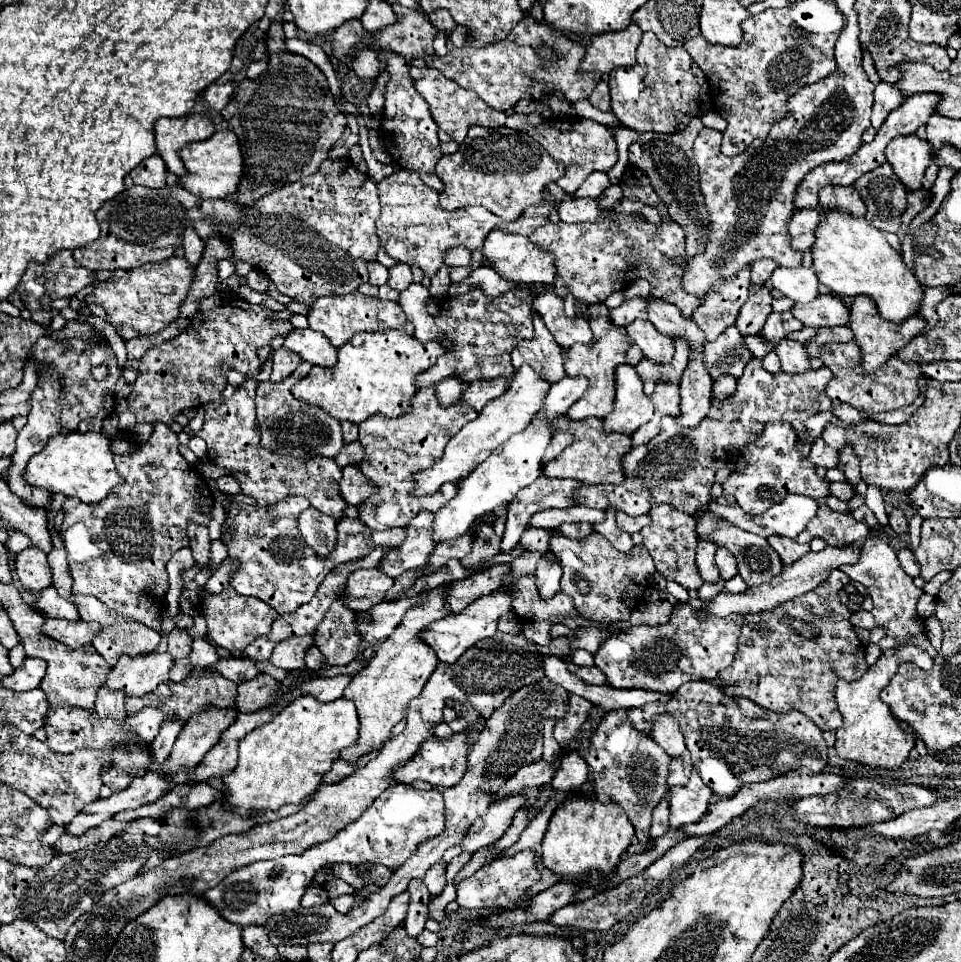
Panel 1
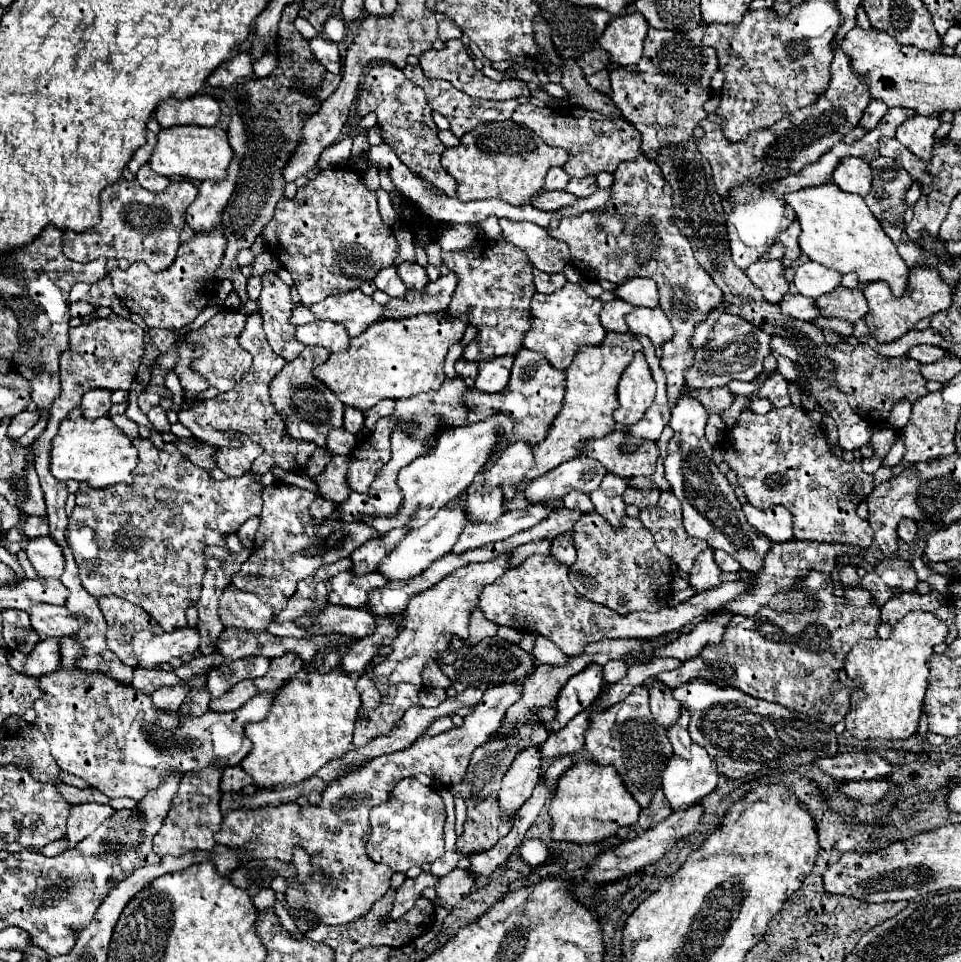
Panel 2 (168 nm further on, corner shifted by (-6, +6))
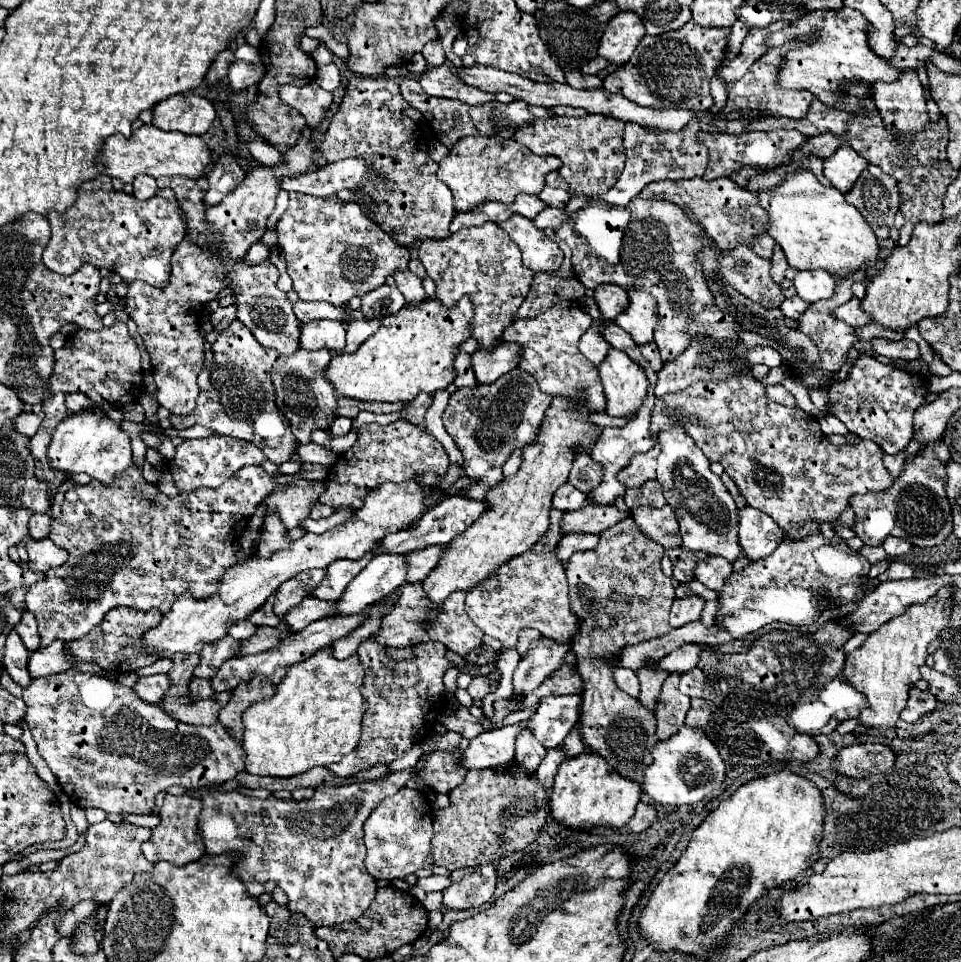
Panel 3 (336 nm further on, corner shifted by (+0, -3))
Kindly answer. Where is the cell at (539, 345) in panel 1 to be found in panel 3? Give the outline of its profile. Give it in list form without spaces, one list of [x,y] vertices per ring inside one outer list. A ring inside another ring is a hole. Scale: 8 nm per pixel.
[[[515,368],[493,384],[479,384],[471,388],[459,388],[449,396],[449,404],[443,412],[443,424],[449,436],[461,450],[467,476],[477,480],[477,488],[469,490],[471,500],[483,500],[493,484],[503,480],[501,468],[517,446],[527,446],[537,438],[539,426],[551,406],[551,396],[537,388],[537,382],[521,368]]]

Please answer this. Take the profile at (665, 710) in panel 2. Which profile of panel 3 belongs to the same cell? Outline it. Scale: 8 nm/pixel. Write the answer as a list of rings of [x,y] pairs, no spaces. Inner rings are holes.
[[[647,662],[645,668],[637,670],[637,676],[641,682],[641,698],[639,700],[645,708],[649,708],[653,712],[653,708],[657,706],[657,696],[661,692],[661,684],[667,680],[669,674],[659,670],[655,662]]]

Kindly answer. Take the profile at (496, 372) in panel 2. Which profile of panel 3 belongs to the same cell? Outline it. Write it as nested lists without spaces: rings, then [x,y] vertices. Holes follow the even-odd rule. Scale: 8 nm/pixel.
[[[499,342],[491,350],[477,348],[471,354],[473,370],[479,384],[489,384],[499,376],[503,376],[505,372],[517,368],[519,358],[521,358],[521,346],[515,342]]]

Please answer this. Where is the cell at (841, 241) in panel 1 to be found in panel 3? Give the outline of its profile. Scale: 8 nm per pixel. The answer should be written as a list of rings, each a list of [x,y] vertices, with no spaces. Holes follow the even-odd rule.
[[[801,168],[789,172],[775,188],[757,190],[757,198],[769,216],[767,234],[783,248],[791,268],[821,268],[839,278],[857,268],[875,272],[879,262],[877,236],[873,236],[873,230],[865,224],[859,210],[847,204],[837,188],[823,186],[811,170]]]

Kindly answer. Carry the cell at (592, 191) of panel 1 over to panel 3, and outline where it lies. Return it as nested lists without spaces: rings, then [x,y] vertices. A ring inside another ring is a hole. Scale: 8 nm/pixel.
[[[545,186],[539,194],[539,200],[543,200],[547,206],[551,208],[565,208],[565,204],[569,202],[569,194],[567,190],[563,188],[551,188],[551,186]]]

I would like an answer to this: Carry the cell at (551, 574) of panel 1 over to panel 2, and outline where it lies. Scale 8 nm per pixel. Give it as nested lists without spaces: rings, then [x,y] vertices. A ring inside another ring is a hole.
[[[571,533],[567,535],[559,535],[553,539],[551,543],[551,555],[559,561],[559,563],[565,563],[567,567],[571,567],[575,563],[575,547],[573,547],[573,539],[571,539]]]

